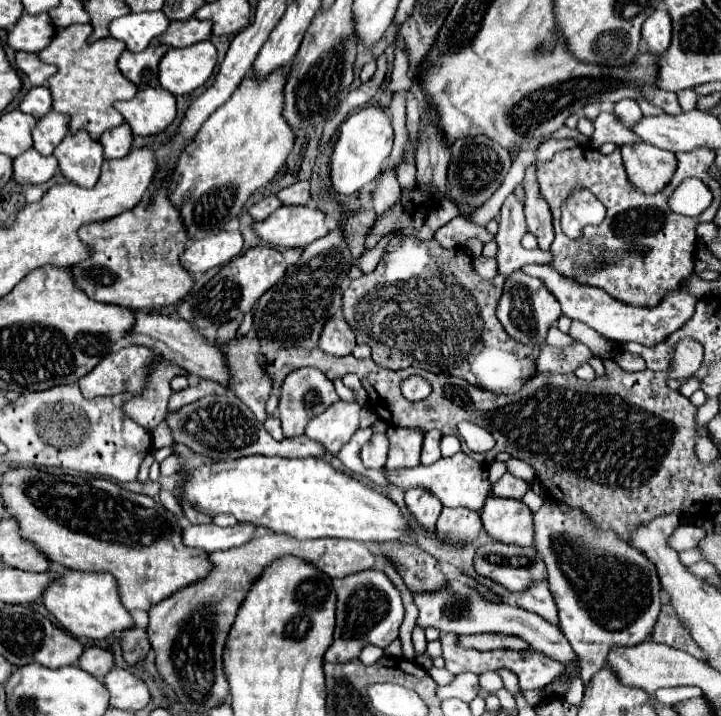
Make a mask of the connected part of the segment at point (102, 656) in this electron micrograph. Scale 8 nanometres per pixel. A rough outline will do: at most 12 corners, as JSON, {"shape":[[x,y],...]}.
{"shape":[[86,647],[78,667],[104,677],[114,669],[114,653]]}

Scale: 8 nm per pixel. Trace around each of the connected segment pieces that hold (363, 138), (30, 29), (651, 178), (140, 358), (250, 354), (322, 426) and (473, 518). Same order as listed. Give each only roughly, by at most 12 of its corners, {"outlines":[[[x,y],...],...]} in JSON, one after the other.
{"outlines":[[[382,107],[342,125],[330,155],[332,191],[370,185],[392,147]],[[24,13],[8,45],[40,53],[56,27],[48,13]],[[644,141],[620,151],[632,185],[656,193],[672,179],[676,157]],[[130,345],[108,353],[80,391],[100,395],[144,391],[150,361],[160,353]],[[234,337],[220,349],[230,389],[268,419],[272,383],[260,369],[260,341]],[[338,401],[306,425],[336,455],[358,431],[360,405]],[[442,509],[438,539],[460,547],[480,533],[480,515]]]}

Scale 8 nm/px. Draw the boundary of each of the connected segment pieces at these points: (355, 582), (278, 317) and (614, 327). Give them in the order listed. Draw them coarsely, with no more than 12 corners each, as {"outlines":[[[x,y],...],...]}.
{"outlines":[[[384,571],[332,579],[334,643],[326,661],[388,647],[404,619]],[[340,229],[256,303],[258,339],[314,349],[354,257]],[[530,263],[562,313],[600,335],[656,347],[694,313],[684,287],[652,309],[622,305]]]}

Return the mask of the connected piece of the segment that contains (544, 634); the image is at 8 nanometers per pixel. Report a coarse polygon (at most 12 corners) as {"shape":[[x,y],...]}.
{"shape":[[464,579],[414,593],[418,625],[456,635],[504,633],[562,665],[560,629]]}

